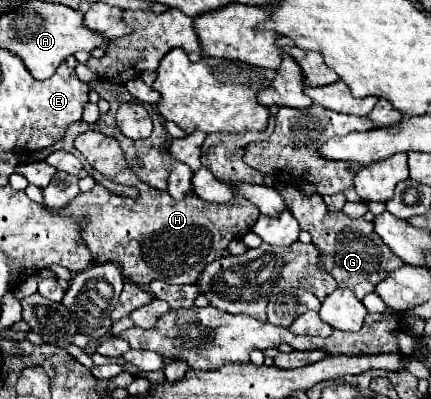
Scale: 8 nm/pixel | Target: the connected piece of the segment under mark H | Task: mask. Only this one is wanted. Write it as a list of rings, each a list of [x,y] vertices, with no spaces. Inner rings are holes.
[[[96,184],[90,192],[80,192],[72,198],[68,206],[52,212],[80,220],[82,242],[92,252],[92,262],[118,264],[124,278],[138,286],[148,286],[152,280],[178,286],[194,284],[206,264],[226,254],[230,240],[250,232],[260,214],[254,204],[238,194],[232,204],[210,204],[196,194],[174,200],[166,190],[156,190],[148,184],[140,188],[138,200],[110,194]]]

